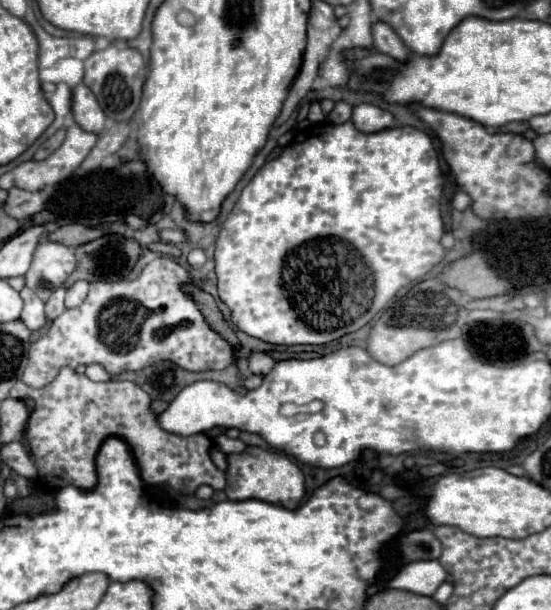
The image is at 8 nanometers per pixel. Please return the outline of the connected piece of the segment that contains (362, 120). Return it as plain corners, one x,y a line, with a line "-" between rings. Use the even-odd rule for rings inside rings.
371,103
355,105
351,121
363,133
375,133
375,131
381,131
385,127
395,125
395,119
393,119
393,115
389,111
377,107
377,105
371,105

